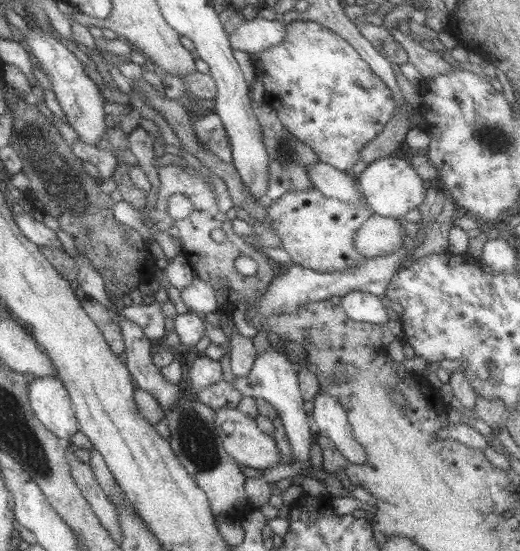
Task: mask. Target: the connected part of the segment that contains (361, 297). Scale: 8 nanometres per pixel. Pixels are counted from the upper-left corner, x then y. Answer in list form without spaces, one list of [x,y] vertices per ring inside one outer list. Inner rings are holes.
[[[352,291],[340,298],[339,306],[343,309],[346,317],[352,321],[382,326],[388,322],[383,302],[384,299],[377,298],[370,293]]]

